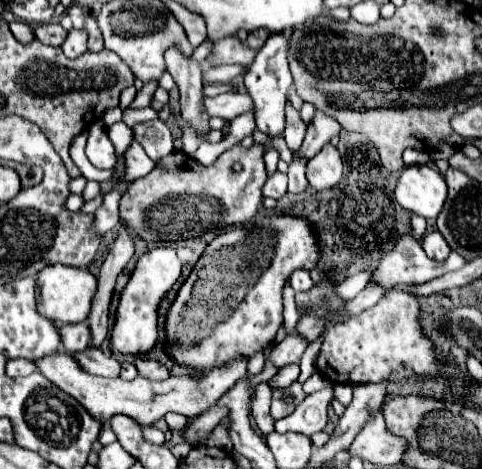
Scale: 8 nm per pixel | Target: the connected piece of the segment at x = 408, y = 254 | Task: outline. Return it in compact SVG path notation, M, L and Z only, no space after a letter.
M405 233L401 237L397 237L395 247L381 259L381 263L379 263L379 267L377 267L375 275L373 275L373 281L387 287L387 289L393 289L393 287L399 287L399 285L419 285L419 283L427 283L427 281L431 281L435 277L441 277L441 275L445 275L449 271L457 271L463 265L465 265L465 261L461 261L461 255L453 253L453 251L441 263L429 259L425 255L425 251L421 249L419 241L415 241L409 233Z

